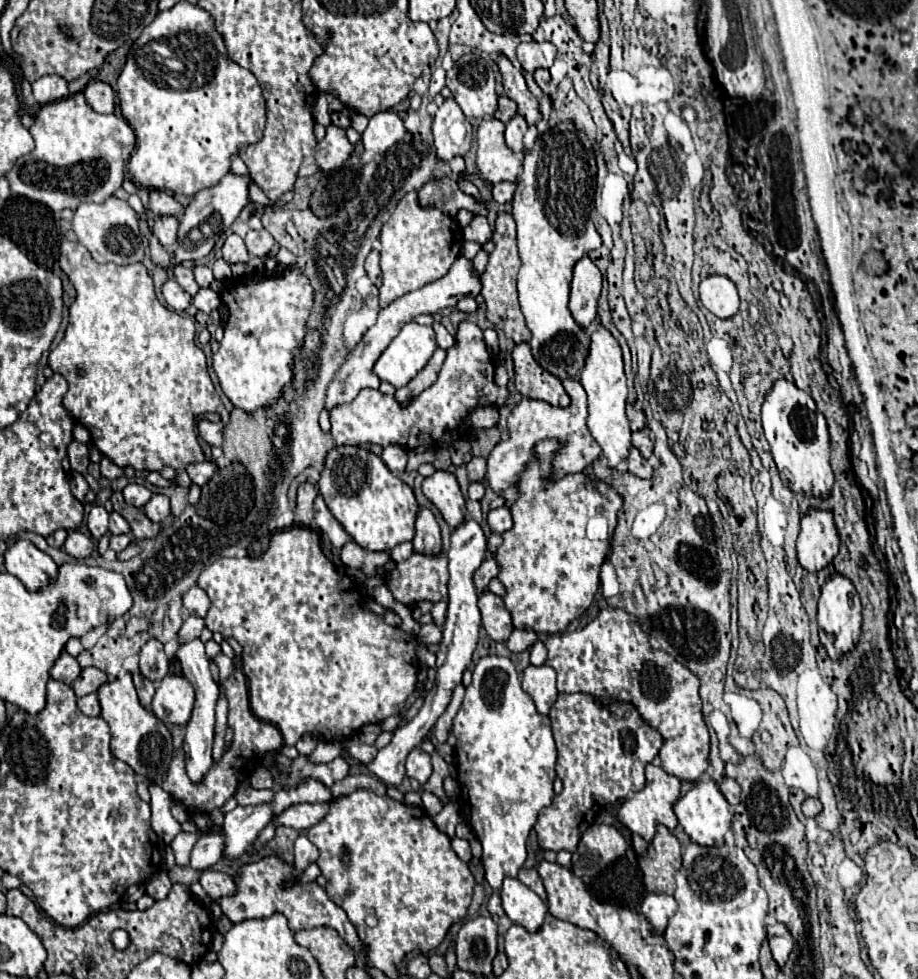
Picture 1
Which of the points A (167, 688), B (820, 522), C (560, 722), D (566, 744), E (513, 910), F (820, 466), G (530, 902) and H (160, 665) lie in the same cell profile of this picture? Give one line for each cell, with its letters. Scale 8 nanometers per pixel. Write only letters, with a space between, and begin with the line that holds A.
A
B
C D
E G
F
H

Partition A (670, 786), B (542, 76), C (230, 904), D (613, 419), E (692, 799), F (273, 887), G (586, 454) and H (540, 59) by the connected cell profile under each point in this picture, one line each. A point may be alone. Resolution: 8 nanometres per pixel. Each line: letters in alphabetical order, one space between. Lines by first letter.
A
B
C F
D
E
G
H

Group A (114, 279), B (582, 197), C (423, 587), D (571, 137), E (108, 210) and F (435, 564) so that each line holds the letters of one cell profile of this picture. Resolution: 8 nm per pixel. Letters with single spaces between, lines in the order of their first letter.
A
B D
C F
E

